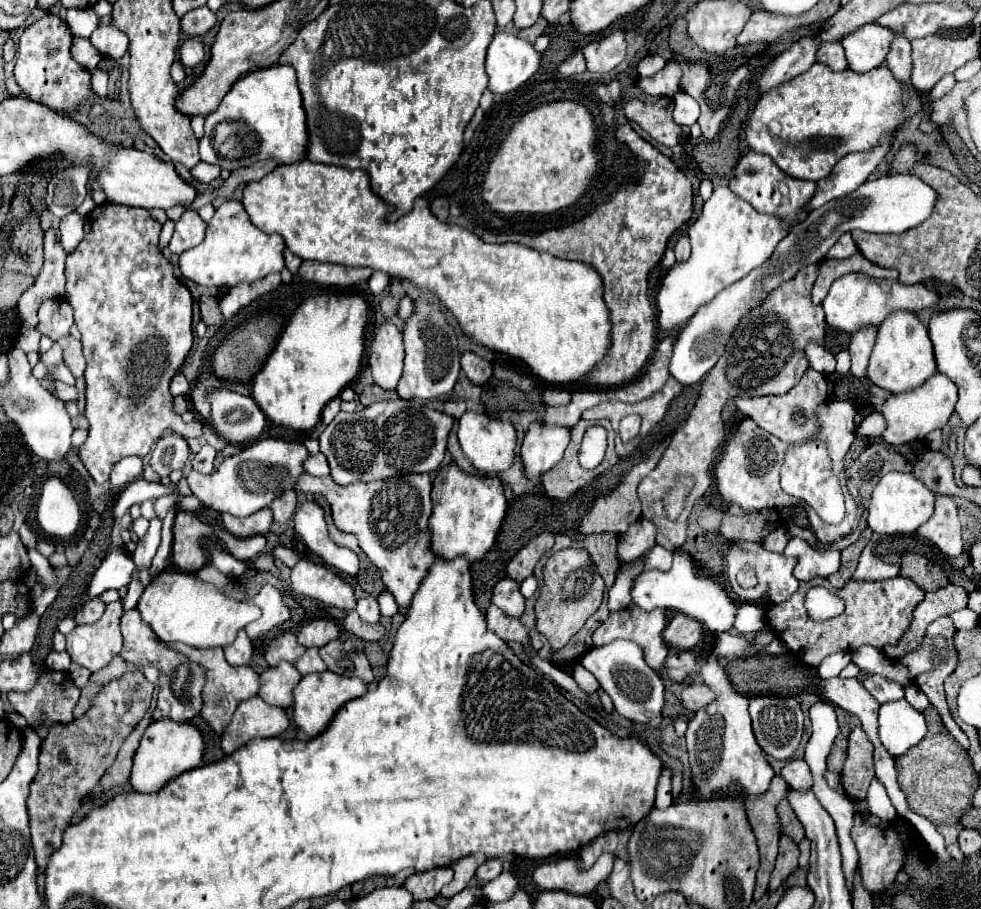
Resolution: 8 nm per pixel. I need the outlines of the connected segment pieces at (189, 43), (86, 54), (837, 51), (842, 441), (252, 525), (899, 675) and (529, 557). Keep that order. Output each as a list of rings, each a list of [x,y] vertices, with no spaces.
[[[190,37],[190,39],[180,43],[178,55],[180,55],[180,63],[186,65],[186,67],[194,67],[194,65],[202,63],[204,57],[206,57],[202,43],[198,39],[194,39],[194,37]]]
[[[74,35],[74,41],[70,45],[70,53],[80,65],[92,69],[98,65],[98,61],[102,59],[100,51],[90,43],[90,39],[84,39],[84,37],[76,37]]]
[[[824,43],[818,49],[818,63],[828,65],[832,71],[844,71],[848,67],[846,57],[844,57],[844,49],[840,43]]]
[[[828,399],[820,403],[818,421],[820,432],[818,437],[830,439],[828,450],[833,460],[833,471],[841,479],[847,477],[845,469],[845,456],[854,441],[854,415],[856,409],[848,401]]]
[[[266,507],[262,511],[256,511],[244,519],[238,519],[234,515],[224,513],[222,515],[224,529],[236,537],[252,537],[252,535],[266,535],[272,525],[272,511]]]
[[[864,645],[864,647],[856,649],[856,651],[852,651],[850,653],[850,661],[856,667],[860,667],[860,671],[866,671],[870,675],[872,673],[878,673],[878,675],[882,675],[882,677],[886,677],[890,681],[900,683],[902,687],[908,687],[910,685],[910,677],[908,677],[906,667],[894,667],[890,663],[890,659],[882,651],[874,649],[870,645]]]
[[[542,533],[536,539],[532,539],[524,549],[518,551],[518,555],[508,563],[506,573],[508,577],[514,577],[516,581],[524,581],[526,577],[530,577],[534,573],[536,563],[540,561],[540,557],[552,549],[554,545],[554,535],[552,533]]]

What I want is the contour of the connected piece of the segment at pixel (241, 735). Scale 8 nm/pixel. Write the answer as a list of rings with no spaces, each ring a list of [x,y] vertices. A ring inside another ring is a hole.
[[[260,697],[240,703],[232,723],[222,735],[222,749],[232,755],[238,747],[254,737],[278,737],[290,725],[284,709],[268,705]]]

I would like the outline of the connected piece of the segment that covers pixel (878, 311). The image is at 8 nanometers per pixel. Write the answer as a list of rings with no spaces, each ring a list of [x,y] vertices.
[[[842,275],[836,279],[822,301],[822,307],[826,311],[826,323],[834,329],[840,329],[844,333],[854,333],[864,325],[878,327],[882,319],[886,319],[892,311],[904,309],[904,311],[920,311],[926,307],[936,305],[938,295],[924,285],[902,285],[900,281],[892,279],[866,279],[866,275]]]

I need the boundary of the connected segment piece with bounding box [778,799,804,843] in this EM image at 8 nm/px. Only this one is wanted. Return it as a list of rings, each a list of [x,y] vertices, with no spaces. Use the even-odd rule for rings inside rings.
[[[782,799],[782,801],[780,801],[778,815],[780,815],[780,825],[782,825],[782,835],[788,835],[788,837],[792,837],[796,843],[800,843],[800,841],[804,839],[804,827],[802,827],[802,823],[798,821],[796,813],[792,811],[788,799]]]

